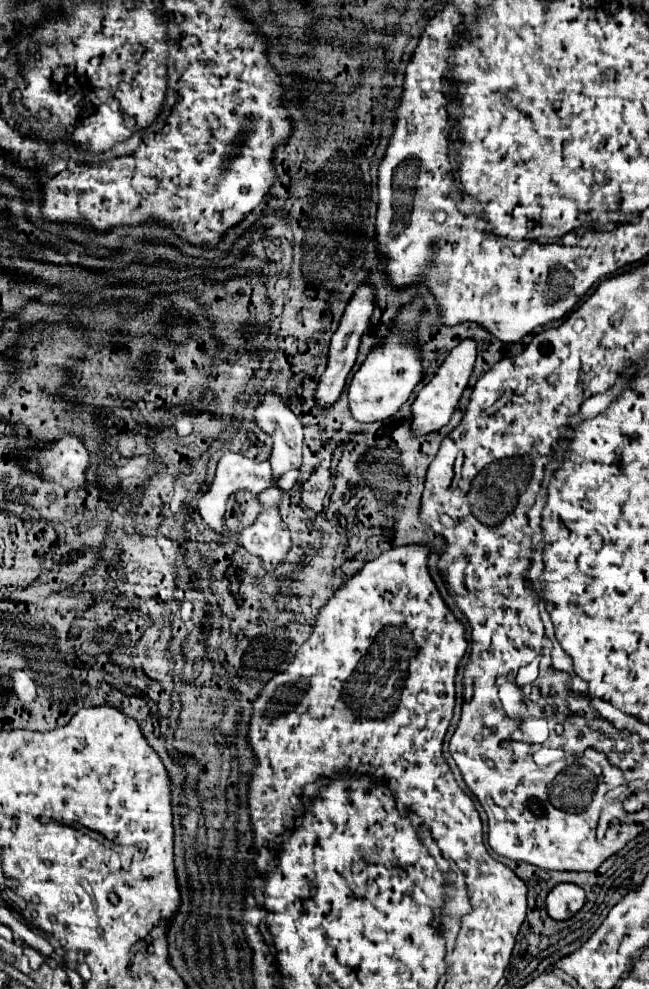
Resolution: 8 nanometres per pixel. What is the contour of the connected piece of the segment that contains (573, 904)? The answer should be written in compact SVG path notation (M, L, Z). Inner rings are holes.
M557 884L547 896L547 914L553 920L569 920L585 904L585 892L577 884Z

